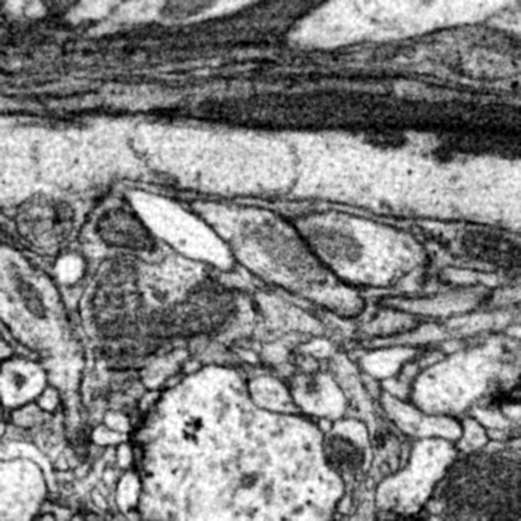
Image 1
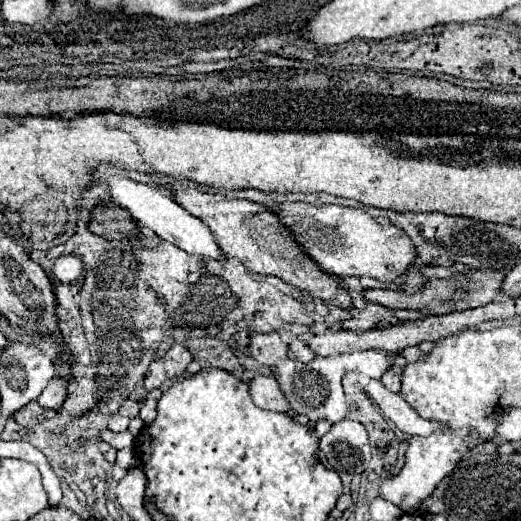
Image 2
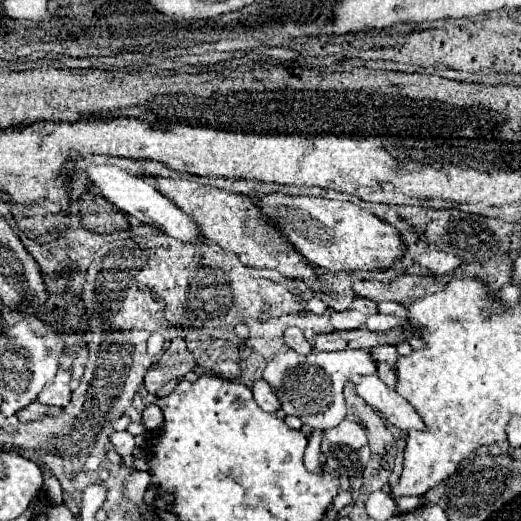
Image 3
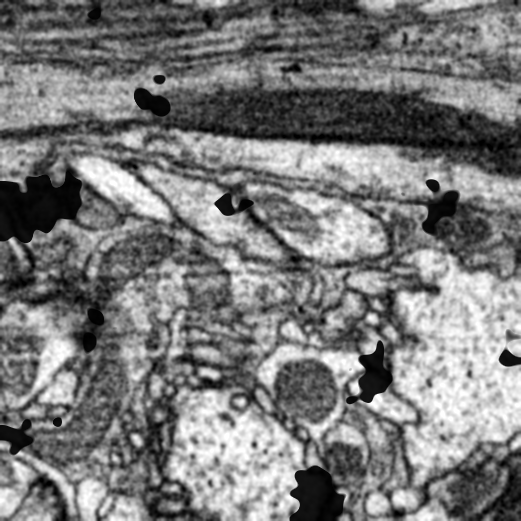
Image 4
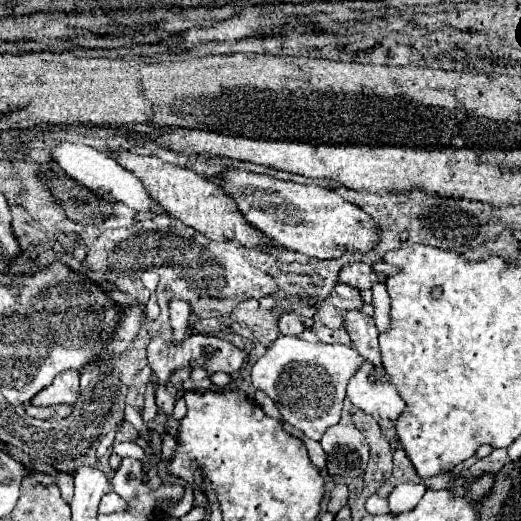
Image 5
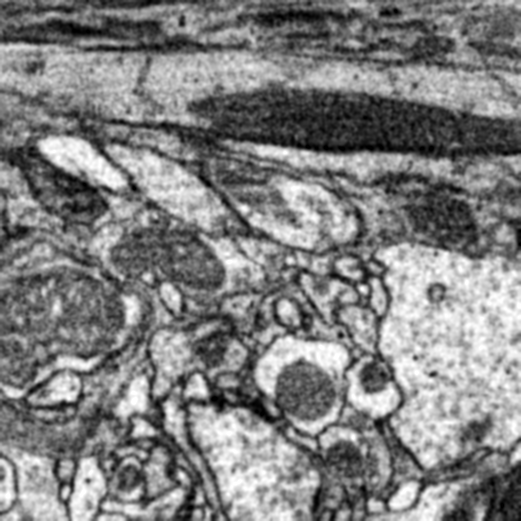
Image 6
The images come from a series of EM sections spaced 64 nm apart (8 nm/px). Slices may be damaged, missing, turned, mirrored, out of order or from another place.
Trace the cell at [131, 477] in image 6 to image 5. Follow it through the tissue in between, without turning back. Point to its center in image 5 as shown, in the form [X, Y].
[128, 480]

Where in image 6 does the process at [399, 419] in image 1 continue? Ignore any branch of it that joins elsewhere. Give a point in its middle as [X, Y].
[371, 389]

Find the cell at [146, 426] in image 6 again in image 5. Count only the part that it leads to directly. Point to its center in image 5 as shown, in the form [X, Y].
[135, 419]

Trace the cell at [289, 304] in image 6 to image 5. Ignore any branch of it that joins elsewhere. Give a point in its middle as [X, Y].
[289, 323]

